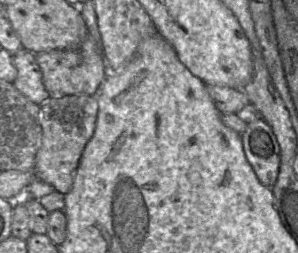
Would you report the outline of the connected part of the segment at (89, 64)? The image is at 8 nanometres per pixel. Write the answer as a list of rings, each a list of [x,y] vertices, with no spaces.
[[[91,37],[76,49],[55,49],[36,53],[36,62],[42,72],[42,82],[50,97],[72,94],[97,95],[97,89],[105,79],[108,68],[100,48]]]

